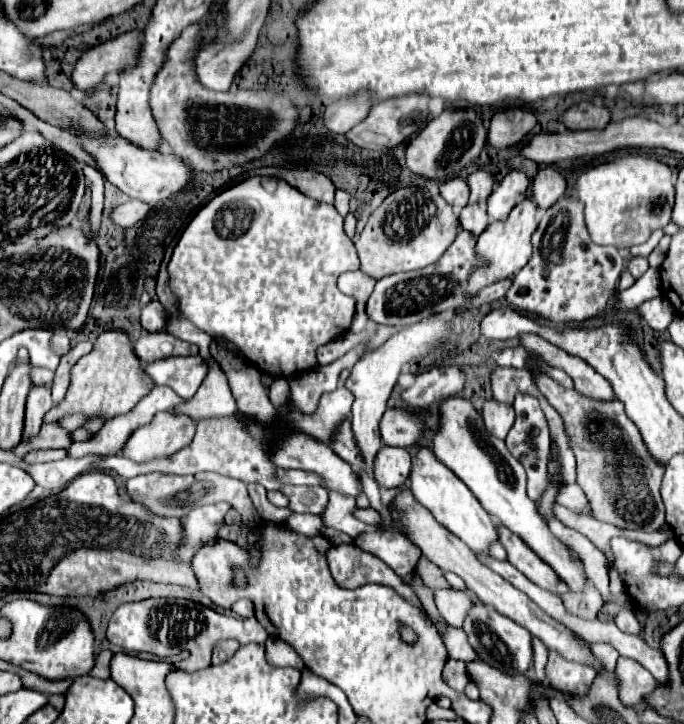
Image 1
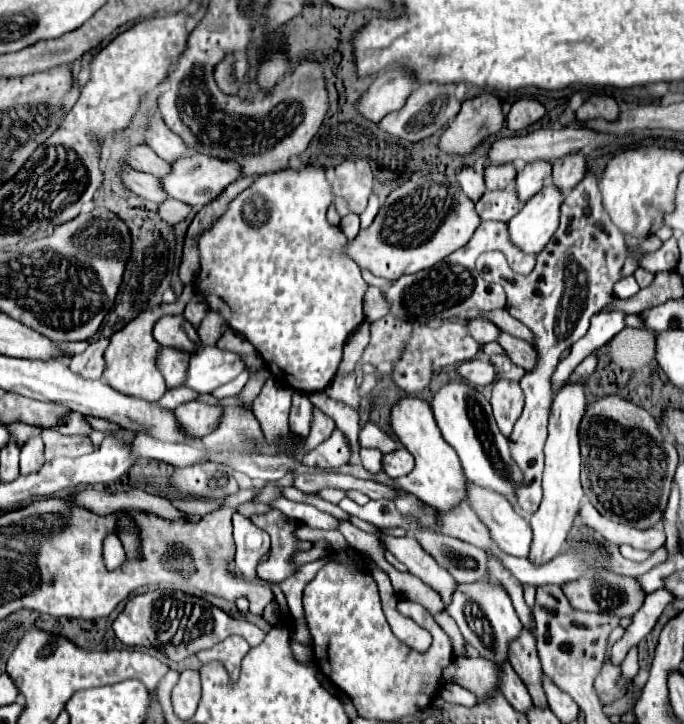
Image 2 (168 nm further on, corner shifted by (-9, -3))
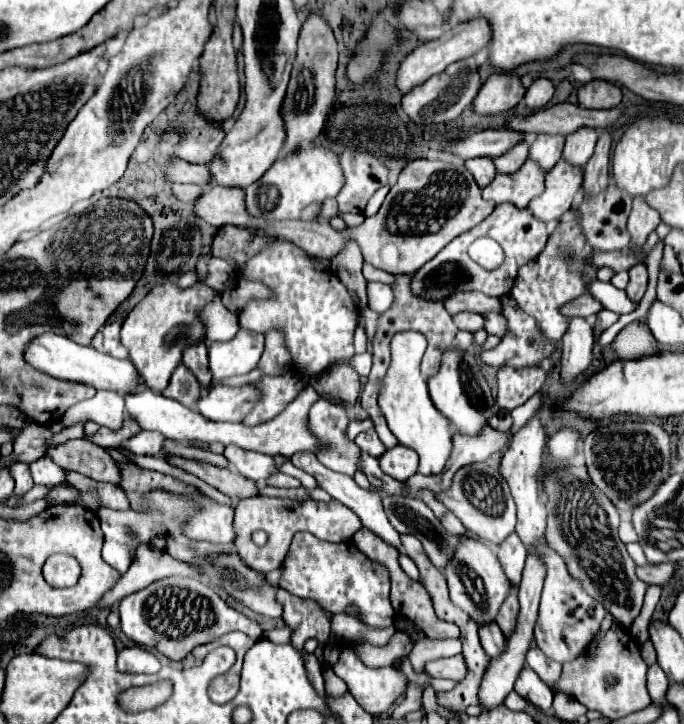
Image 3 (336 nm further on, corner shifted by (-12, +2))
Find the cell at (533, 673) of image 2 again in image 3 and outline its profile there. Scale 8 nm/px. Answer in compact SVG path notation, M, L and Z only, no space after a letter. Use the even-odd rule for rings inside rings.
M512 588L508 594L508 602L504 602L502 610L500 610L500 618L496 620L496 624L500 626L502 634L508 638L514 634L516 630L516 622L518 622L518 612L520 612L520 604L518 604L518 590Z

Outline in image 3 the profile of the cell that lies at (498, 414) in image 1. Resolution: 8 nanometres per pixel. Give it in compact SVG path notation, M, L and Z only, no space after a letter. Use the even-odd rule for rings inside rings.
M500 368L496 404L502 412L512 412L534 396L546 380L542 368Z

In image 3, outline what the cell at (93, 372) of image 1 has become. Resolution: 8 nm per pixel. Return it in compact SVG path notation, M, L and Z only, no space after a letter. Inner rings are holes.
M196 282L194 286L180 290L176 284L164 284L152 288L146 298L134 306L134 310L128 314L128 318L122 324L120 330L120 340L122 346L128 348L130 360L138 370L138 376L142 378L144 386L162 392L168 386L168 380L174 372L174 368L182 362L182 350L188 342L198 342L204 340L204 326L196 312L212 302L216 298L216 292L202 284Z

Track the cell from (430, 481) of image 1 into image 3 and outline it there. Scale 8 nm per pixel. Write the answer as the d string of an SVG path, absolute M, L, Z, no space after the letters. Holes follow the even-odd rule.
M400 332L392 338L392 366L380 392L380 408L388 420L392 434L406 448L416 450L420 456L420 474L442 474L446 460L452 452L450 422L436 410L428 396L426 378L420 374L420 360L426 350L426 338L418 332Z

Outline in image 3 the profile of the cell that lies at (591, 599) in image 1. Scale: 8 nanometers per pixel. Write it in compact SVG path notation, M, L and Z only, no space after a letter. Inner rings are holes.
M568 466L568 470L560 470L560 474L546 476L544 492L548 496L546 534L550 548L562 556L570 576L582 584L588 596L602 602L622 626L630 626L640 614L648 584L636 576L636 564L618 538L618 510L590 482L584 466Z

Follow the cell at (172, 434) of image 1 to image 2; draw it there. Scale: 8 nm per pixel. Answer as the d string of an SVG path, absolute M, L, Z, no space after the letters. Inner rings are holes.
M203 401L183 403L175 409L175 415L185 429L185 433L193 437L205 437L213 427L217 427L217 419L221 419L223 405L209 405Z

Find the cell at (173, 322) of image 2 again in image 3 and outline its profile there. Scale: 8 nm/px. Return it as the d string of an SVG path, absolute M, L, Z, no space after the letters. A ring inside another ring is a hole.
M196 342L186 346L184 354L182 354L182 362L196 374L200 386L208 388L210 384L210 374L208 374L208 356L206 356L206 344L204 342Z

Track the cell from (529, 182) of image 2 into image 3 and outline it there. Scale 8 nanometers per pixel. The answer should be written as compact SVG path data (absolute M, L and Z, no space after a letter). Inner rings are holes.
M538 134L536 140L530 144L530 160L536 162L544 172L548 172L562 158L562 148L564 138L560 138L560 134Z

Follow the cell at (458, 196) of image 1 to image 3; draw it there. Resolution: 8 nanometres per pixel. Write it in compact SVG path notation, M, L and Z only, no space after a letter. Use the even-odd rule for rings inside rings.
M472 158L472 160L466 160L466 168L470 170L470 174L474 176L476 184L480 188L486 188L494 176L496 176L496 168L494 168L494 162L488 160L488 158Z

